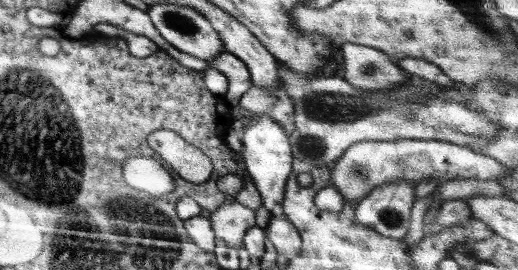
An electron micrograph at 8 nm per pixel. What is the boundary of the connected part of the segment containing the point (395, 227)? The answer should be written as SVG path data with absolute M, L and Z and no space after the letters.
M392 182L372 190L356 205L356 224L384 235L403 240L410 228L410 212L414 205L415 186Z

